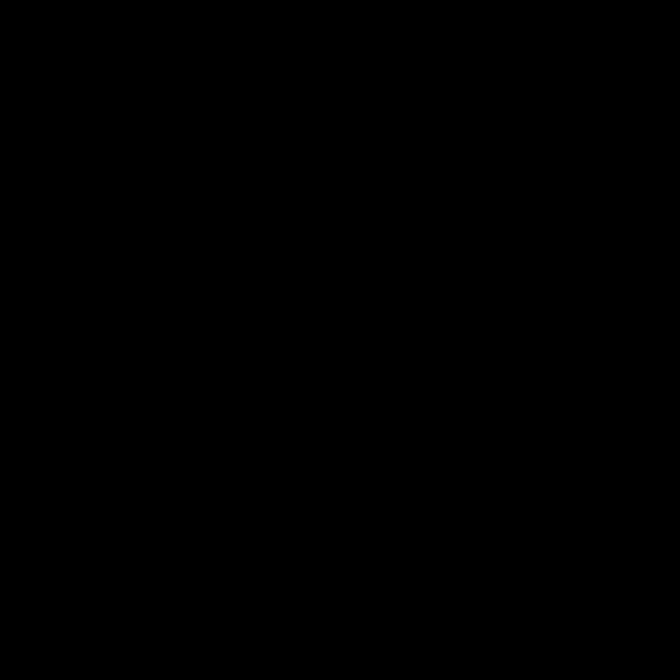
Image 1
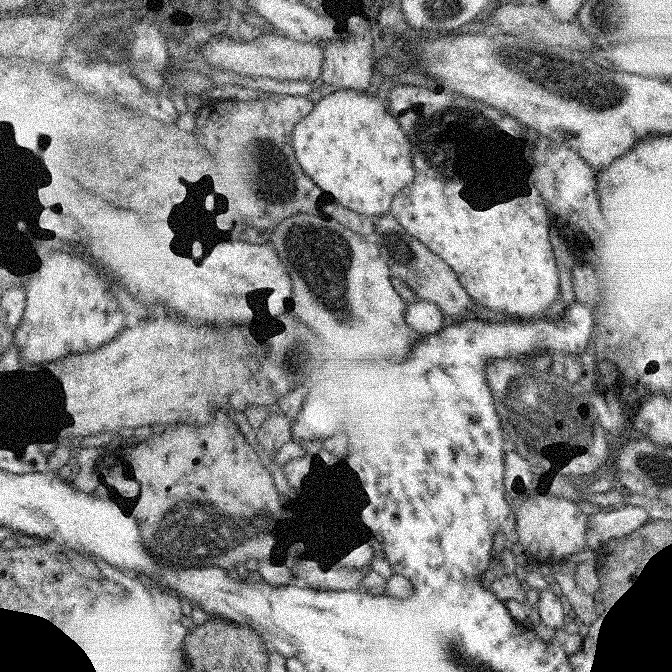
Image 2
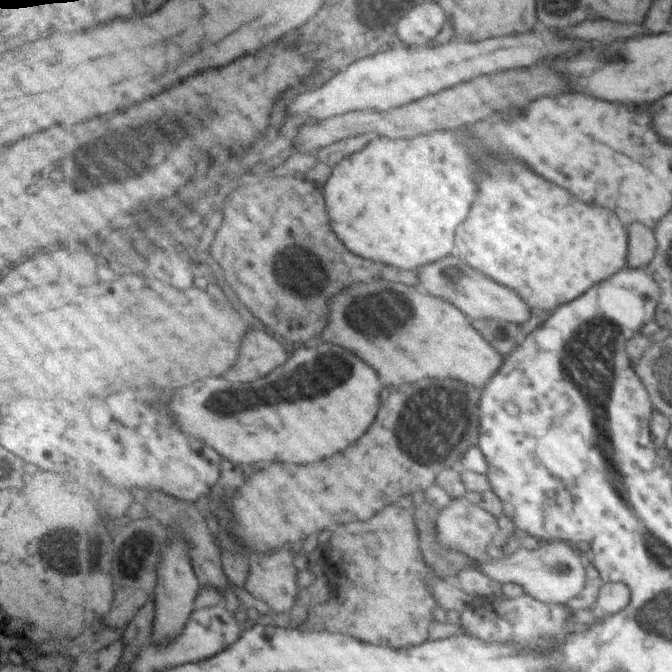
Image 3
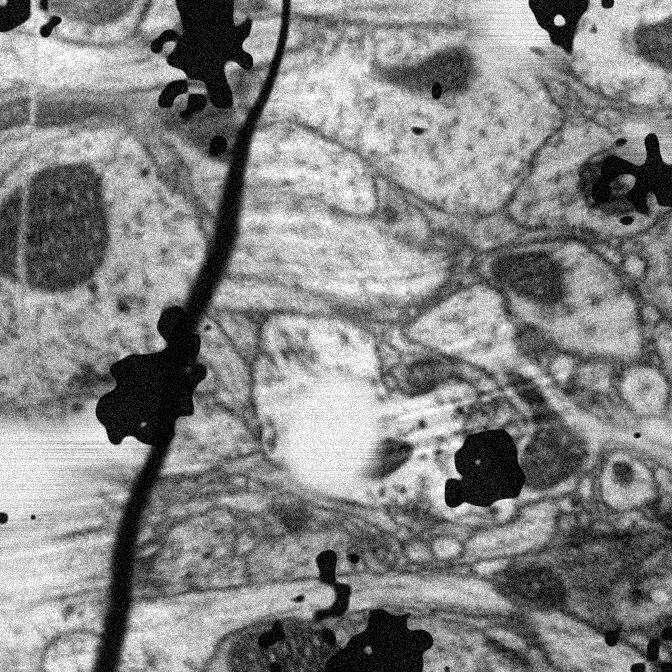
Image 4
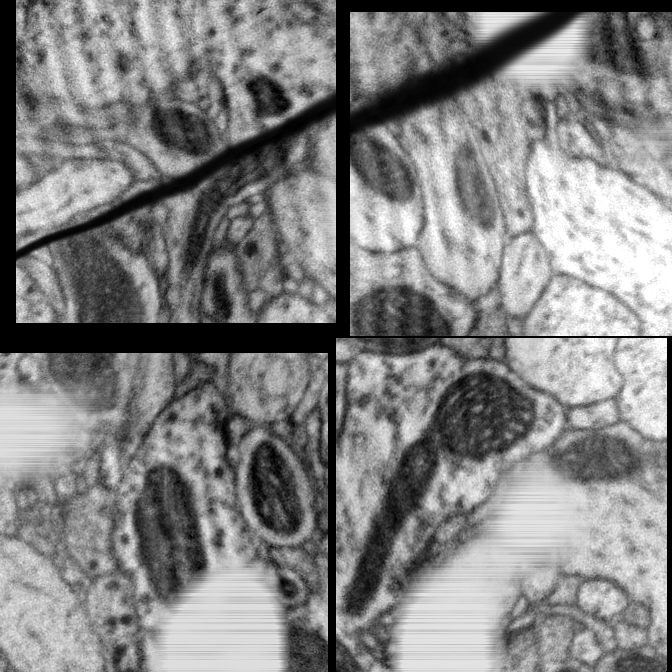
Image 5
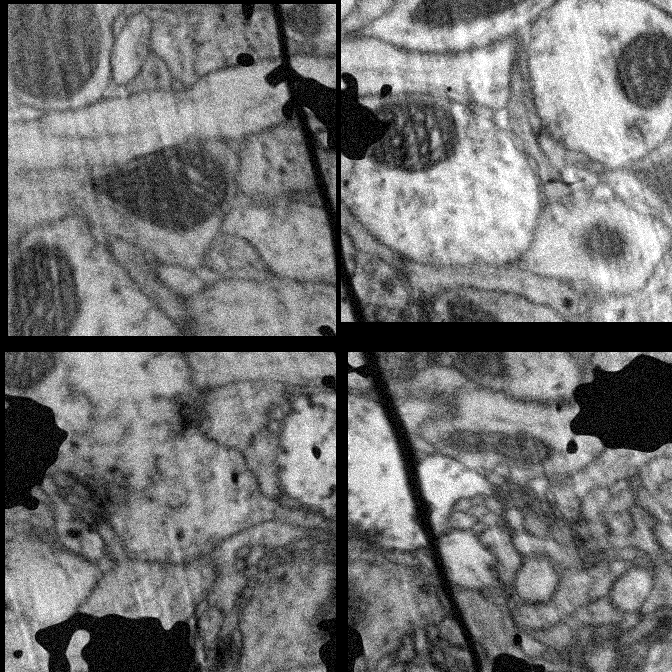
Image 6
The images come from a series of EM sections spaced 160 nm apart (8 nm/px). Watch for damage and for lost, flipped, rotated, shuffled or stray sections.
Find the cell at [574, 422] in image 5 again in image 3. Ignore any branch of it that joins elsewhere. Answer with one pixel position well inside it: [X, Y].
[643, 240]

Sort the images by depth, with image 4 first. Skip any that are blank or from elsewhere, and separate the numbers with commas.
4, 6, 2, 3, 5

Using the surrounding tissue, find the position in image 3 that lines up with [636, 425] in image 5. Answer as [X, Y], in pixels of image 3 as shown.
[662, 224]

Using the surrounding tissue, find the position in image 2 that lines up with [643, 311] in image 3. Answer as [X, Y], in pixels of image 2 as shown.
[552, 359]

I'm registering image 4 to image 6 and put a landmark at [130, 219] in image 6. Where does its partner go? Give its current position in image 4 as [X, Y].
[158, 142]

